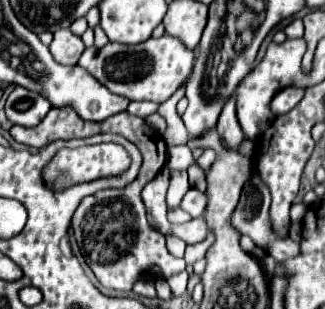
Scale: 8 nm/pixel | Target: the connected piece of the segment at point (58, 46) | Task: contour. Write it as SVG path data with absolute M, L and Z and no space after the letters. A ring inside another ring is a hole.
M68 28L54 32L54 40L50 42L50 52L56 62L74 66L84 52L84 44L78 36L74 36Z

